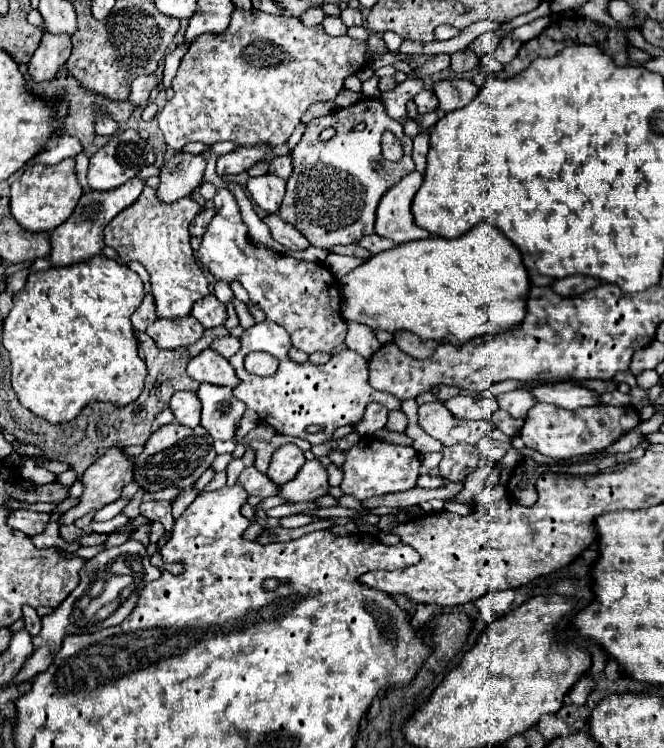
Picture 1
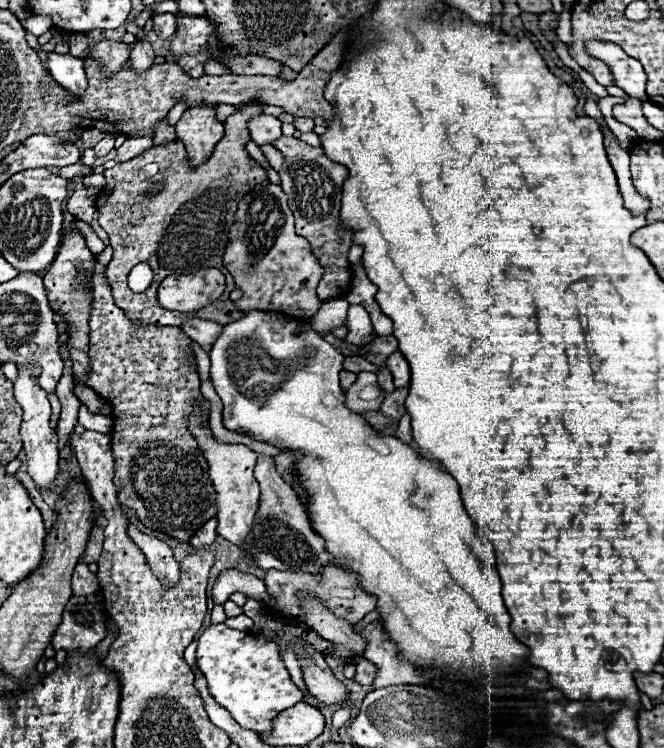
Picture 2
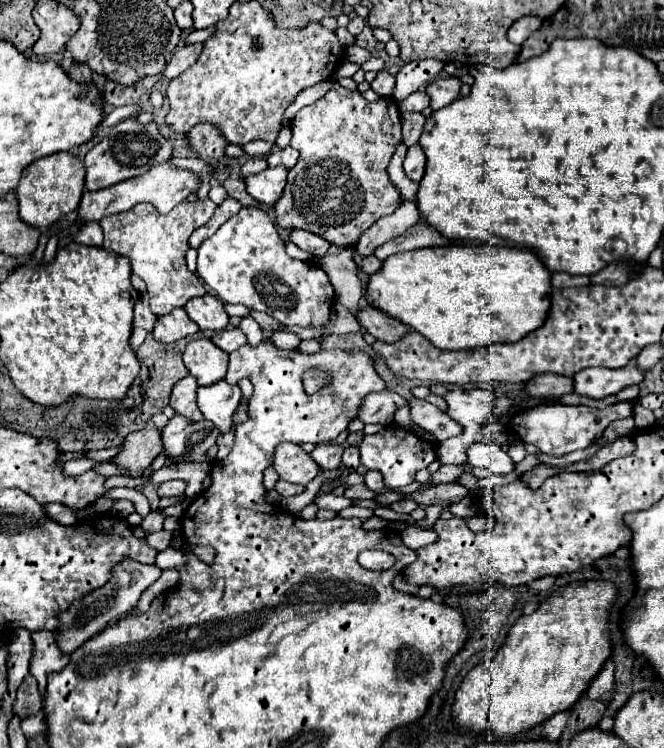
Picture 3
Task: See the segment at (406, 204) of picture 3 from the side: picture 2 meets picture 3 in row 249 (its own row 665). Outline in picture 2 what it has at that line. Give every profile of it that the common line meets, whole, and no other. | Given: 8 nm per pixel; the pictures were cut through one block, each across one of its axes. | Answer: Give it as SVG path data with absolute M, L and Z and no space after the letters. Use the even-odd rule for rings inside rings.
M362 658L362 660L356 664L356 678L354 678L354 682L362 684L362 686L368 686L368 684L374 682L376 672L378 672L378 668L376 668L370 660Z

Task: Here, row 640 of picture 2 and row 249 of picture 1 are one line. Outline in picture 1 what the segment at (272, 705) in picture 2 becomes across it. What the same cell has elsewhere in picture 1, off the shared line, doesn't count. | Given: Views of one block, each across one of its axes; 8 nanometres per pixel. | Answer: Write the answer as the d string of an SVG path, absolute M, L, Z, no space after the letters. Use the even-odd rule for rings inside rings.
M218 190L214 204L218 214L212 218L196 252L200 266L210 272L214 280L226 280L228 284L238 280L250 294L250 300L266 312L266 320L286 328L292 344L306 354L318 350L332 352L342 346L346 322L340 316L340 286L332 272L322 264L298 260L290 254L278 254L270 248L254 244L248 236L248 226L242 220L238 202L230 190Z

